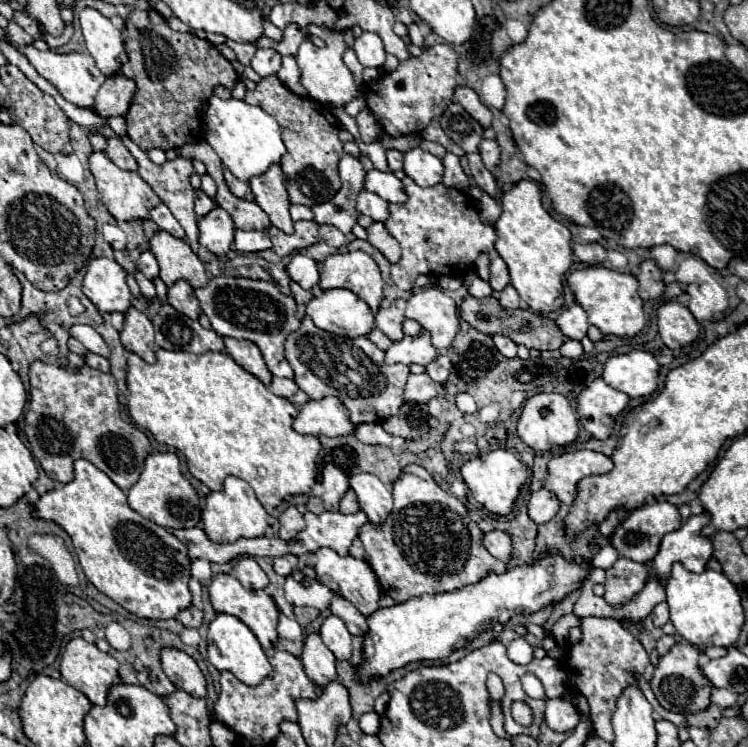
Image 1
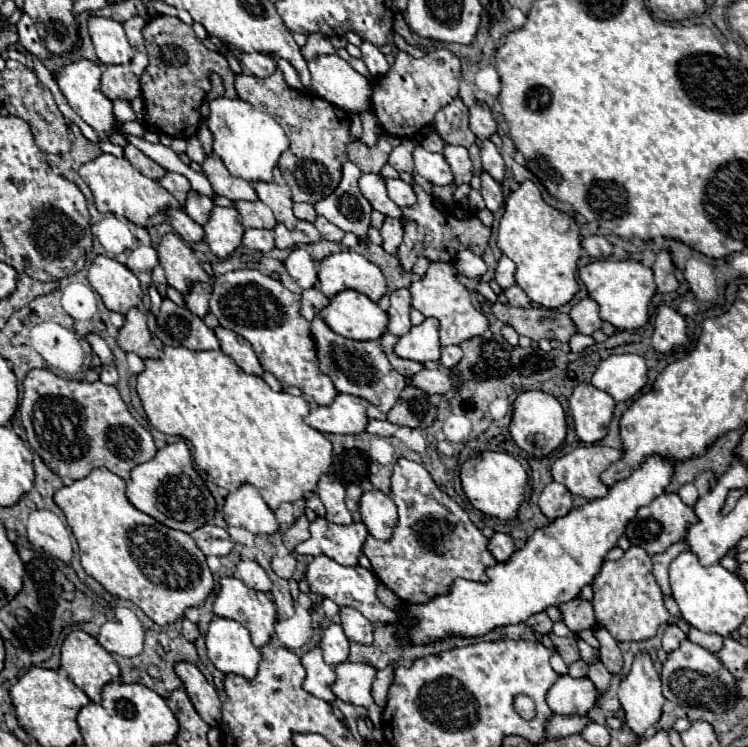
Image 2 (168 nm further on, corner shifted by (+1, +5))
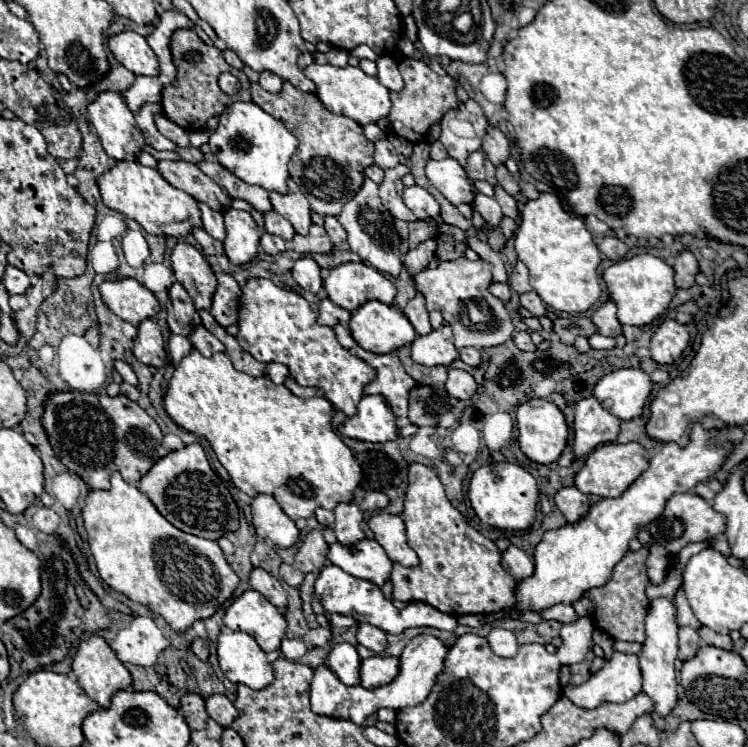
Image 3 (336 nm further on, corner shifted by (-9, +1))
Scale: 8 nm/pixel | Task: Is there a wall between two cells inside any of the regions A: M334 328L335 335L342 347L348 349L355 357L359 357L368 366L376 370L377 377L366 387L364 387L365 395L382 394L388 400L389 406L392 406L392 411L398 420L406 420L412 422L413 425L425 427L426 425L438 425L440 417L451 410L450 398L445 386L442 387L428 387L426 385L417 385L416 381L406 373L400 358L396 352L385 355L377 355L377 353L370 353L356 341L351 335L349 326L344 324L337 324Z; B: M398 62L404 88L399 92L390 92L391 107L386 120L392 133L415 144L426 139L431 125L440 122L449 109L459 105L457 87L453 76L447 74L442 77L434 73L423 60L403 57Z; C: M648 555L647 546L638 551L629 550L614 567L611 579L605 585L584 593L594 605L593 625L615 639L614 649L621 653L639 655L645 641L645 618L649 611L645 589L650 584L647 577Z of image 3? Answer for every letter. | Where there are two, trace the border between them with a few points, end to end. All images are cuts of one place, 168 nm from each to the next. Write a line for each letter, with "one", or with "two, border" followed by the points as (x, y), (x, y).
A: two, border (417, 385), (408, 395), (406, 419)
B: one
C: two, border (615, 640), (636, 641), (641, 645)

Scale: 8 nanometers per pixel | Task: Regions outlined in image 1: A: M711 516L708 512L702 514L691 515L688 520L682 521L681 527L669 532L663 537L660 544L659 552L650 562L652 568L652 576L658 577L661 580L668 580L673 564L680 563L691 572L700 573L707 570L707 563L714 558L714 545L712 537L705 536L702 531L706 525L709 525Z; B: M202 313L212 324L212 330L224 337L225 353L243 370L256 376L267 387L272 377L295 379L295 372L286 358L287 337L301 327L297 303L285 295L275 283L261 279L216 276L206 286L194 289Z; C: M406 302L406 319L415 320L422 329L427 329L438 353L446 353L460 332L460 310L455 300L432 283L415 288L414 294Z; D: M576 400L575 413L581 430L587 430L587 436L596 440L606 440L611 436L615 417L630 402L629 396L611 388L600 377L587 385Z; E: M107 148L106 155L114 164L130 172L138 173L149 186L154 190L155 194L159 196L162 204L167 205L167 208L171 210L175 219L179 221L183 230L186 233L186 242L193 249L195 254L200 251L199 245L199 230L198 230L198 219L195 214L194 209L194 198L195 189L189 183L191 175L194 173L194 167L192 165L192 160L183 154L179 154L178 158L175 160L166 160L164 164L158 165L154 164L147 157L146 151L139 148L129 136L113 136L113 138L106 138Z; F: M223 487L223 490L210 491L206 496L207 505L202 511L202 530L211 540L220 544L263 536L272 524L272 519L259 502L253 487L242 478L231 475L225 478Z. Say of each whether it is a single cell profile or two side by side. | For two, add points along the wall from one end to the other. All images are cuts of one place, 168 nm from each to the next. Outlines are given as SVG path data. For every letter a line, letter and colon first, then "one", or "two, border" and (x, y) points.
A: one
B: two, border (224, 337), (247, 339), (254, 343), (272, 376)
C: one
D: one
E: two, border (121, 137), (120, 141), (136, 161), (138, 172)
F: one

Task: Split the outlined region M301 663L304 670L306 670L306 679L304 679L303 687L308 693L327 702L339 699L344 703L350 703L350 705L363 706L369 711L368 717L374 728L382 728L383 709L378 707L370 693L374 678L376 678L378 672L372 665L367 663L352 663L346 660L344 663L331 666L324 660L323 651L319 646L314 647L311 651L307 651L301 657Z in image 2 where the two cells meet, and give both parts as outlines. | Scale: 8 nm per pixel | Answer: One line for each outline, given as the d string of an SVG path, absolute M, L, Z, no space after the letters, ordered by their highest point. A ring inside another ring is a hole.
M316 646L311 651L307 651L301 657L301 663L306 670L304 689L324 701L332 702L335 700L335 695L331 690L331 685L336 679L335 666L326 663L322 649Z
M346 662L335 665L336 679L331 685L335 699L355 706L363 706L369 711L369 719L374 728L382 728L381 707L373 700L371 688L378 670L367 663Z

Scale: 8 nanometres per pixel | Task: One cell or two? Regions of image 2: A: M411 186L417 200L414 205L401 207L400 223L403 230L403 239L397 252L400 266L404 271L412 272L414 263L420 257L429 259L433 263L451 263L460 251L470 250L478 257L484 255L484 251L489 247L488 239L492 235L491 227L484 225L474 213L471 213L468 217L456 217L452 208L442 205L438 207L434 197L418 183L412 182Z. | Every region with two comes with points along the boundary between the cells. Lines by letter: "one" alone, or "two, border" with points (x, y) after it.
A: one

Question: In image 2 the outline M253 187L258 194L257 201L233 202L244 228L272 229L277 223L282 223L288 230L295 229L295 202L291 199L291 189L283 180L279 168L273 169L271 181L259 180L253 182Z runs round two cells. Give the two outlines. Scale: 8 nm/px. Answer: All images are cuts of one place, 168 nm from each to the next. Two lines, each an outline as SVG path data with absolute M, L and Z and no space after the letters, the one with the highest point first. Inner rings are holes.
M279 168L273 169L271 181L253 182L258 199L270 207L277 223L282 223L288 230L295 229L297 217L293 213L294 200L291 199L291 189L283 180Z
M260 199L257 201L238 200L233 202L233 206L238 211L238 214L240 214L241 223L245 229L272 229L277 225L276 218L274 218L270 207L262 203Z

